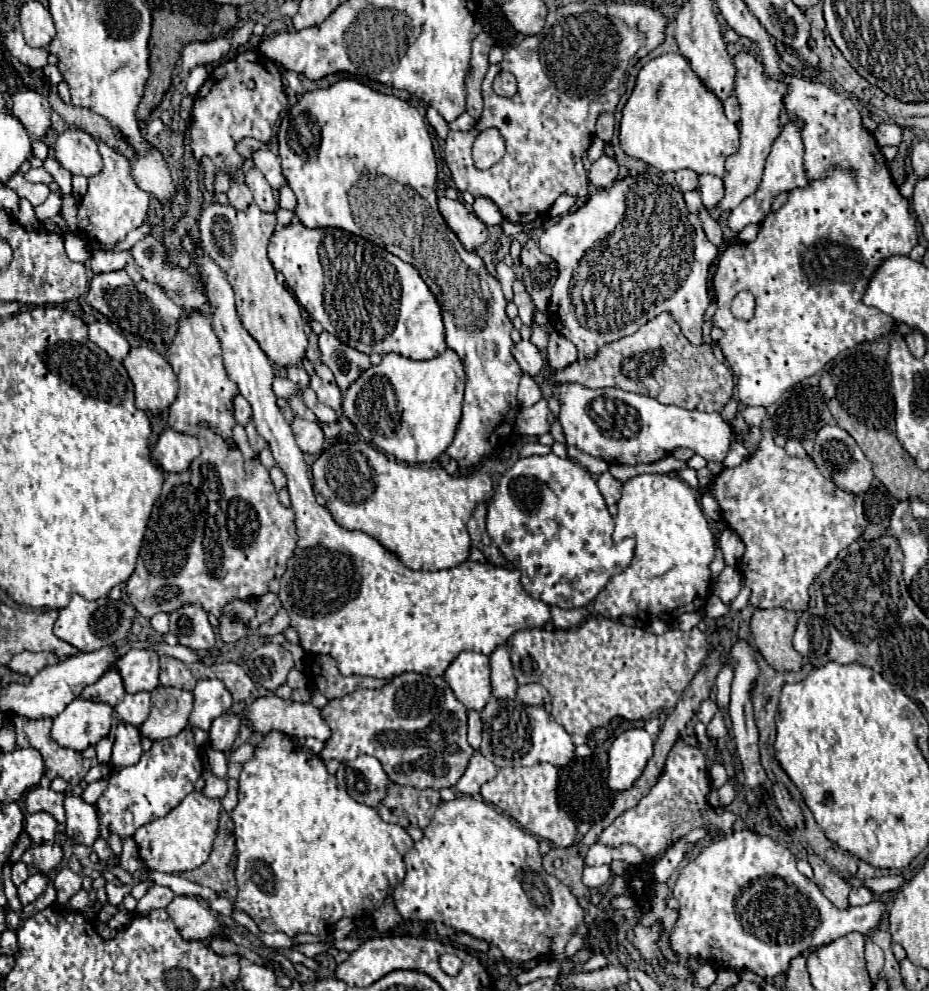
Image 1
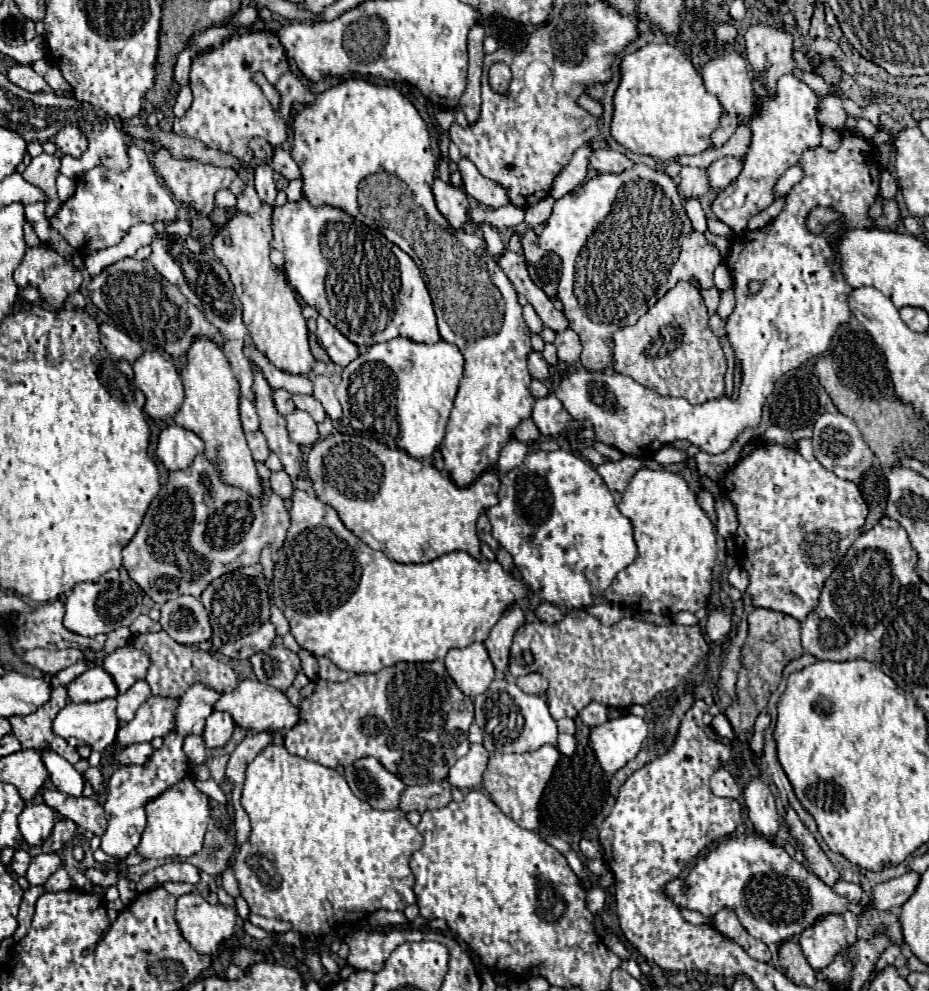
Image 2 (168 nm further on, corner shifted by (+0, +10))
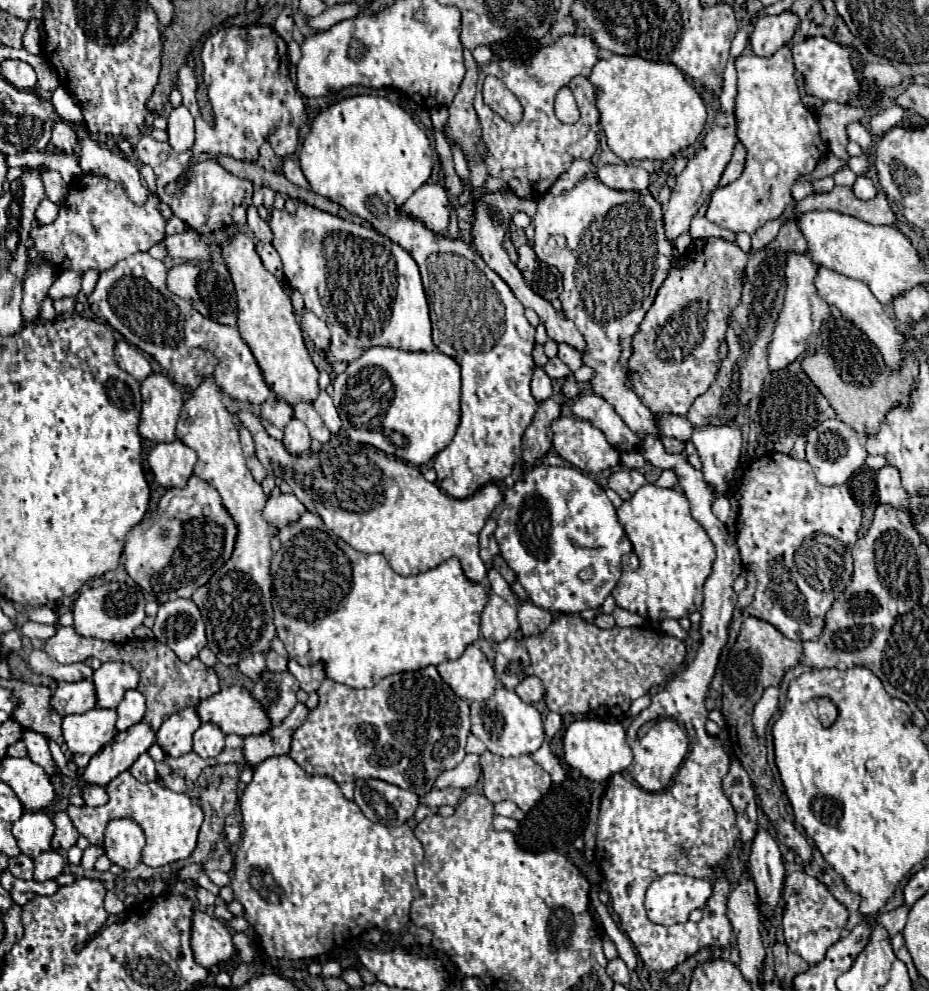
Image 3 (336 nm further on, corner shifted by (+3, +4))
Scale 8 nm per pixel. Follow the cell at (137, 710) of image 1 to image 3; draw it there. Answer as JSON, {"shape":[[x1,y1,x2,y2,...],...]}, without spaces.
{"shape":[[126,690,122,702,118,704,118,722,116,722,116,728,122,732,126,728,130,728,132,724,140,722,144,718,144,694,138,692,138,690]]}

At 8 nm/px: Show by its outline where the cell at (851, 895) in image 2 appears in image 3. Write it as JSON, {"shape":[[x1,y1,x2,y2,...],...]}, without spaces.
{"shape":[[792,872,790,876,786,876,782,900,784,900,782,928,788,948,794,954,802,956,810,966,822,962,826,950,840,940,840,934,846,928,850,916,848,908,840,904,820,880,806,872]]}

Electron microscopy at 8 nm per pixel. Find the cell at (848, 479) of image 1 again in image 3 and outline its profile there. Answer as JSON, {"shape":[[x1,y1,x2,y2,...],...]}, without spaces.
{"shape":[[838,416,824,420,814,430,808,432,808,444,806,444,806,460,814,468,814,474,820,484,824,486,836,486,844,484,852,478,852,474,864,464,868,452,864,446,864,436,856,434,848,424,844,424]]}

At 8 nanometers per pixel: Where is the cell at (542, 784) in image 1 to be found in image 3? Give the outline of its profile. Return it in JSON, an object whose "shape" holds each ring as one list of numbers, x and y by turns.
{"shape":[[484,752,480,756,480,766,482,766,482,774,484,774,484,782,482,782,482,788,484,788,484,796,496,804,496,802,502,802,502,800,510,800,514,802,522,812,528,812,542,796,542,790,548,790,552,780,550,780,550,774,538,766,532,756,528,754,522,754,522,756,516,756,516,758,500,758,500,756,494,756,492,752]]}

